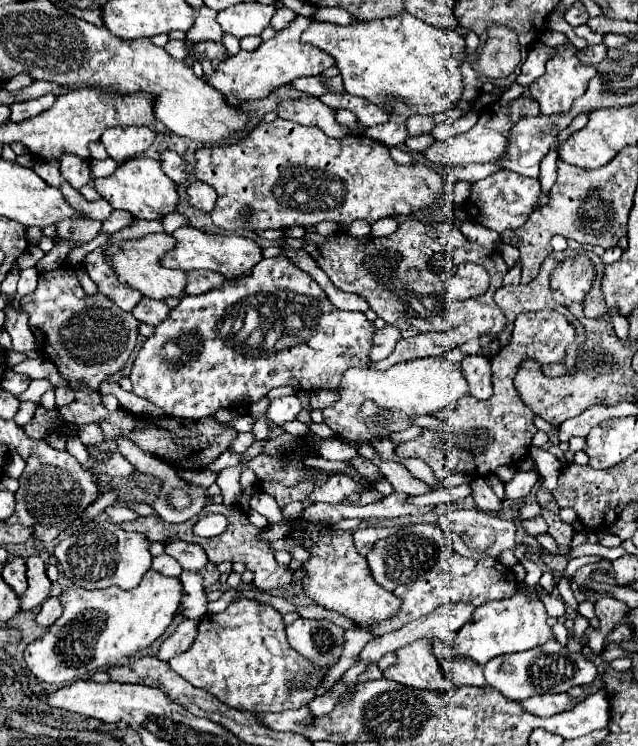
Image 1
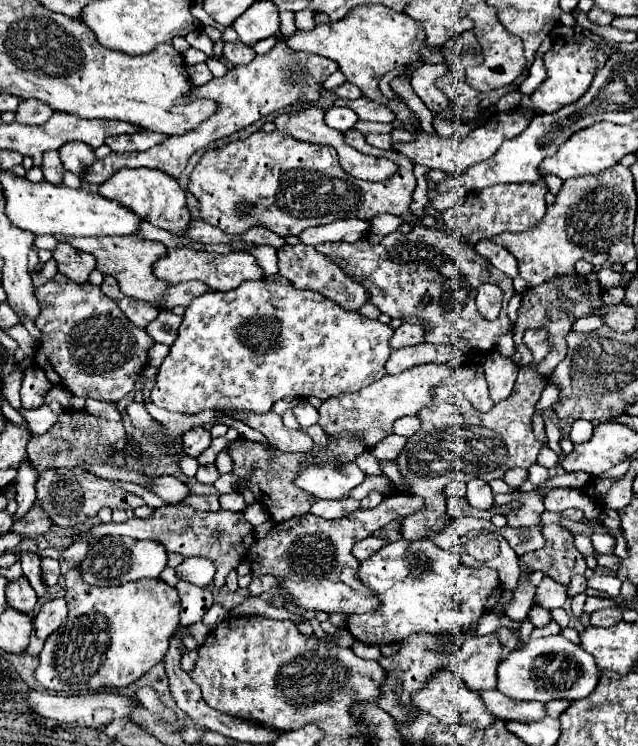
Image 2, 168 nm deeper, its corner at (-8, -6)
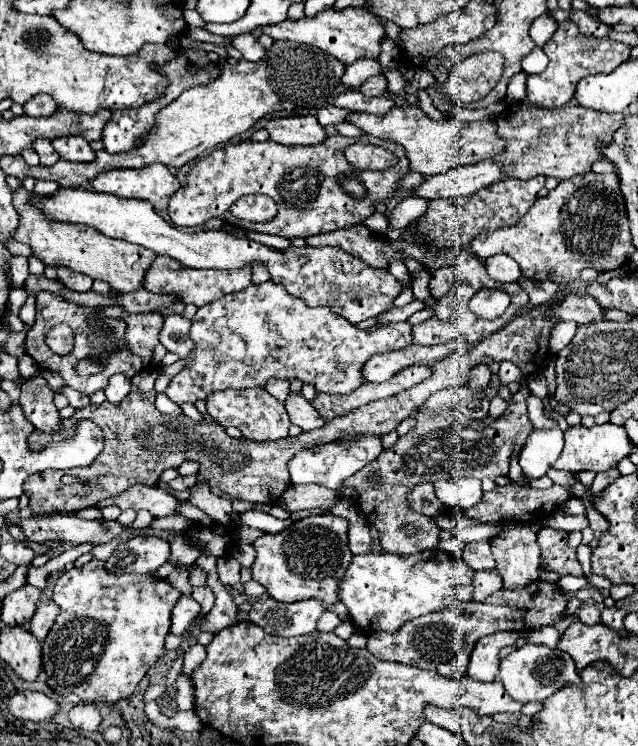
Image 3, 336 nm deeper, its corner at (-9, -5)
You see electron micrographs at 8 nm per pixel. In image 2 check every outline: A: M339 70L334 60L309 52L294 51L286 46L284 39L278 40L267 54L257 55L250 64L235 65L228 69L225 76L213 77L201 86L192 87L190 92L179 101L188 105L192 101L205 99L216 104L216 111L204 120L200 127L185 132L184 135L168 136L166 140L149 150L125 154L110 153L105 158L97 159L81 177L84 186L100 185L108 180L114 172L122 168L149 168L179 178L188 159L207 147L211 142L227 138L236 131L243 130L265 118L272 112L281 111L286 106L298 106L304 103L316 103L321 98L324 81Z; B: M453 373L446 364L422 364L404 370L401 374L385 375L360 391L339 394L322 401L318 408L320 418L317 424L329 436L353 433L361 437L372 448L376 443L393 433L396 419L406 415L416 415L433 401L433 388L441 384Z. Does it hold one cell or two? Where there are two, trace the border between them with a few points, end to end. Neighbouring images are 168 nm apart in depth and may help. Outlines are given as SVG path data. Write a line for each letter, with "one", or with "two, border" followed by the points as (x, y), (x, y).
A: one
B: one

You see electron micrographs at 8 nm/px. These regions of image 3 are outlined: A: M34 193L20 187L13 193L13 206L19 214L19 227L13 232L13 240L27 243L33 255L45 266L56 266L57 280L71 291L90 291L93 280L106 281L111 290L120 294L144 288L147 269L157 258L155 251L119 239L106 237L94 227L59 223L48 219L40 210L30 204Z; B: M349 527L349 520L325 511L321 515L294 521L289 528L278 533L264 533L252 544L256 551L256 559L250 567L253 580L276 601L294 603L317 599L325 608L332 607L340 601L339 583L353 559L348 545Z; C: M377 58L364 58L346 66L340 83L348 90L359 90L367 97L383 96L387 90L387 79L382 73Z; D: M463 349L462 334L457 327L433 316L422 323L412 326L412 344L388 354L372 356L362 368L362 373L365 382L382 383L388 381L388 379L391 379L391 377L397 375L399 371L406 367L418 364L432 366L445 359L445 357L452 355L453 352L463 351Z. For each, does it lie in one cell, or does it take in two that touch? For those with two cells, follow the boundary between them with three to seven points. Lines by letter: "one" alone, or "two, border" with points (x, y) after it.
A: two, border (56, 266), (68, 266), (72, 270), (87, 274), (93, 279)
B: one
C: two, border (382, 73), (370, 76), (358, 89)
D: two, border (461, 341), (459, 339), (452, 339), (440, 344), (412, 344)

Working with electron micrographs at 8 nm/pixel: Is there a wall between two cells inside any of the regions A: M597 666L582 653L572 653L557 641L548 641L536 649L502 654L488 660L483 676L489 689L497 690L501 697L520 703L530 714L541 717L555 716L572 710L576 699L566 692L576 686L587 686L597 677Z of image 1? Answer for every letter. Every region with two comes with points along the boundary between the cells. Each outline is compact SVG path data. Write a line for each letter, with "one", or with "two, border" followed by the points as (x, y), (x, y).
A: two, border (565, 693), (549, 692), (530, 696), (518, 702)

